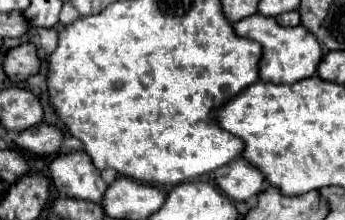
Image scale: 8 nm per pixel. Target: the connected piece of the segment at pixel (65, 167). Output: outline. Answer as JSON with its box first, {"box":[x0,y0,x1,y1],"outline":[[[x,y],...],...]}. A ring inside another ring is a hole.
{"box":[50,152,106,202],"outline":[[[84,152],[58,154],[50,164],[50,178],[54,188],[70,198],[102,202],[106,192],[100,170]]]}

